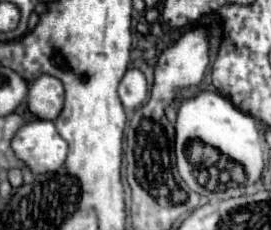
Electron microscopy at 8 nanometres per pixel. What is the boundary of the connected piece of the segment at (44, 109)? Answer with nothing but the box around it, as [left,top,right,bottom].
[29,75,63,119]

